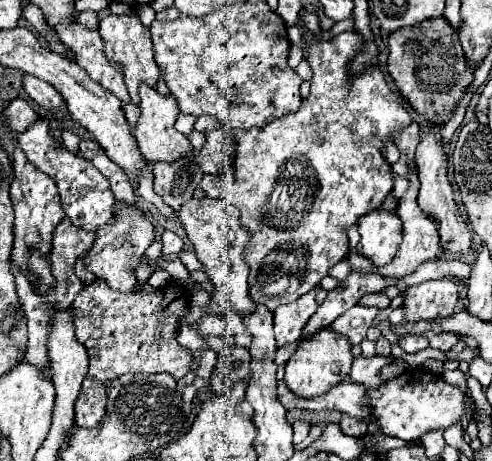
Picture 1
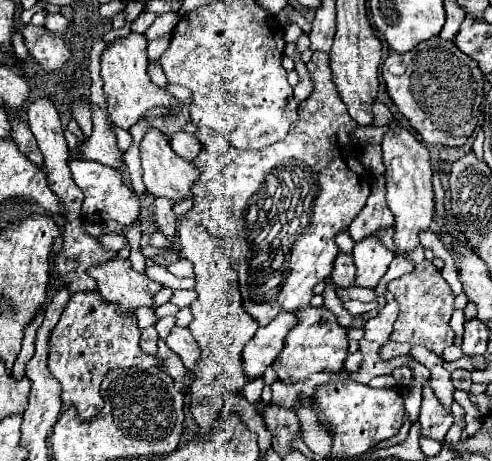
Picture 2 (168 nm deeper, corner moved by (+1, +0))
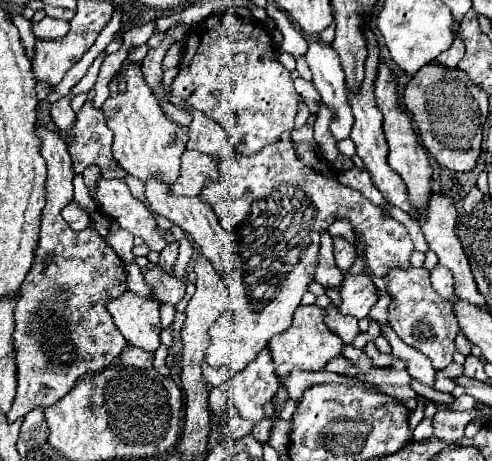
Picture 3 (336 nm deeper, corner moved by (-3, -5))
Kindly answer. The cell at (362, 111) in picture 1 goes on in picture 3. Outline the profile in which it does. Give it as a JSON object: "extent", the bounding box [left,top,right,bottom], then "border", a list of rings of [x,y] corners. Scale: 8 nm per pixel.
{"extent":[186,107,414,375],"border":[[[188,107],[192,115],[192,123],[188,127],[188,143],[186,149],[194,149],[200,153],[220,155],[222,159],[222,177],[216,183],[208,183],[202,191],[202,201],[212,207],[218,217],[222,229],[232,233],[236,243],[236,263],[228,267],[228,277],[240,281],[242,289],[238,301],[232,305],[228,313],[224,313],[212,327],[210,327],[210,347],[206,349],[206,363],[214,369],[226,367],[232,375],[240,373],[248,363],[252,363],[264,345],[278,333],[284,333],[292,325],[292,315],[300,305],[302,295],[308,291],[308,283],[314,279],[316,259],[320,249],[320,231],[326,231],[334,219],[348,219],[352,227],[362,235],[366,245],[366,257],[372,265],[372,273],[376,277],[384,277],[392,267],[410,267],[410,253],[414,245],[410,235],[402,223],[392,217],[384,217],[384,211],[372,205],[360,191],[344,187],[338,179],[324,177],[314,169],[306,167],[294,153],[290,141],[278,141],[256,155],[242,157],[236,147],[226,141],[226,131],[218,129],[218,123],[208,119],[204,113],[194,111]]]}

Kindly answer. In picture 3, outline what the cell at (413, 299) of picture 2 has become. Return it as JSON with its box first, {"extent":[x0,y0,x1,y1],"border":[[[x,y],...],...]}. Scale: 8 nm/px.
{"extent":[384,267,458,369],"border":[[[392,267],[384,279],[388,281],[388,295],[392,297],[392,303],[388,305],[388,325],[396,331],[396,335],[410,347],[418,349],[420,353],[424,353],[430,361],[432,367],[444,369],[446,365],[452,363],[452,355],[454,355],[454,337],[458,335],[458,323],[456,317],[452,315],[452,305],[450,301],[446,301],[444,297],[440,297],[432,285],[430,285],[430,273],[424,267],[408,267],[408,269],[400,269],[400,267]]]}

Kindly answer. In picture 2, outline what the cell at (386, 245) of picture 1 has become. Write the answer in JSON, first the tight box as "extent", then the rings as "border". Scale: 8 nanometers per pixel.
{"extent":[354,236,394,288],"border":[[[368,236],[354,246],[354,264],[356,264],[356,286],[360,288],[376,288],[378,280],[386,274],[390,262],[394,260],[394,252],[390,252],[376,236]]]}

